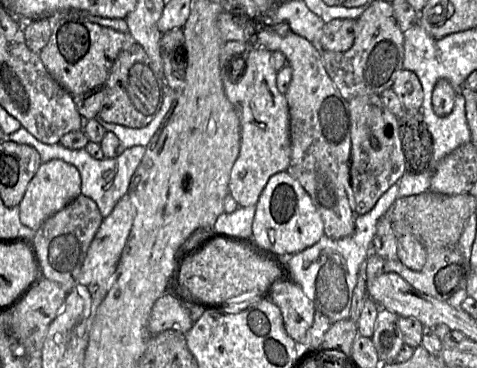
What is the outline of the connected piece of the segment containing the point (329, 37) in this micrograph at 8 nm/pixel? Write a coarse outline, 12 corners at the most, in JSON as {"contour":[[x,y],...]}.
{"contour":[[356,20],[324,24],[318,47],[345,52],[352,47]]}

